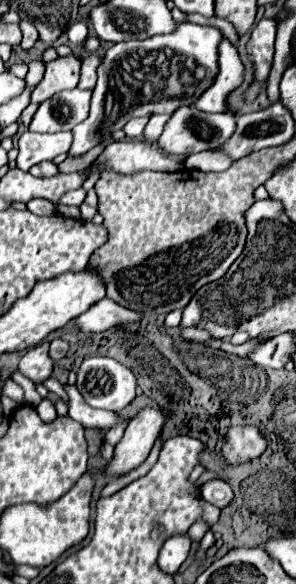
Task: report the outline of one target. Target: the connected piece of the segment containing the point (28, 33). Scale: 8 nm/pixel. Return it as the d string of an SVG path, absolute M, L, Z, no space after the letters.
M21 20L19 22L19 26L21 26L21 32L23 32L23 40L21 40L21 48L25 48L25 50L29 50L35 42L37 42L37 30L35 30L35 26L33 24L29 24L27 20Z

